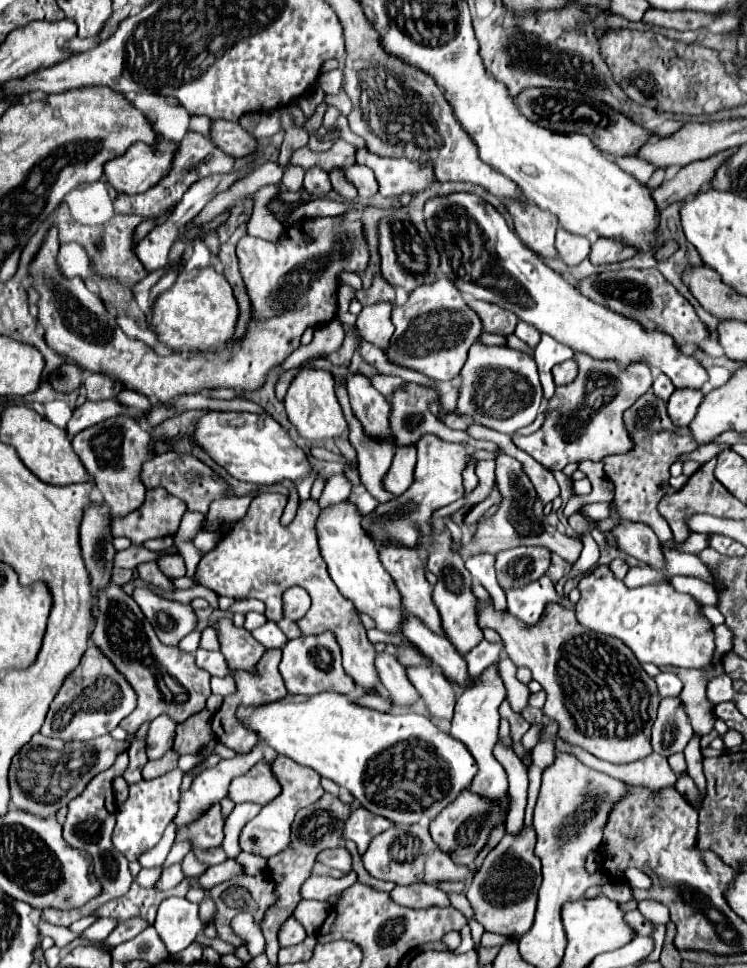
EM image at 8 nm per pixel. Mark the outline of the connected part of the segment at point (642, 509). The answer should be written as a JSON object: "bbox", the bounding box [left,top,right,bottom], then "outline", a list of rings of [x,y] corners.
{"bbox":[601,391,697,543],"outline":[[[651,391],[641,395],[625,411],[623,421],[625,421],[625,429],[627,429],[631,441],[635,443],[633,449],[623,453],[623,455],[607,455],[601,459],[601,463],[605,467],[605,477],[615,487],[615,499],[613,501],[619,507],[619,511],[623,511],[623,515],[627,515],[627,519],[647,523],[655,531],[659,541],[665,543],[673,535],[671,535],[667,521],[659,515],[657,503],[661,501],[661,497],[665,493],[663,485],[667,485],[667,481],[669,481],[671,463],[679,455],[697,449],[697,445],[693,443],[689,429],[675,427],[671,423],[669,415],[667,415],[667,403],[659,397],[655,397]]]}

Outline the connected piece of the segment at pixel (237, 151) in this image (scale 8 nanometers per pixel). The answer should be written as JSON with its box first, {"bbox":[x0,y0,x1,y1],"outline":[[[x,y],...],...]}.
{"bbox":[209,119,257,157],"outline":[[[215,119],[211,121],[209,137],[221,151],[225,151],[231,157],[247,157],[255,153],[255,145],[257,145],[255,139],[245,129],[241,129],[239,123]]]}

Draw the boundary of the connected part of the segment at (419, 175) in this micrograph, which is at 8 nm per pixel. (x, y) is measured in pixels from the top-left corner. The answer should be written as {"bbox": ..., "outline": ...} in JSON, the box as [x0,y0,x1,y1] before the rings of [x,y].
{"bbox":[357,149,435,197],"outline":[[[367,149],[357,151],[357,161],[369,165],[375,171],[379,183],[379,195],[395,197],[401,193],[421,193],[435,179],[431,165],[417,165],[409,159],[387,159],[379,157]]]}

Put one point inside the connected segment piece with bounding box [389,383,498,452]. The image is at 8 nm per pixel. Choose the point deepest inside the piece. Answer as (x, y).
(411, 418)

